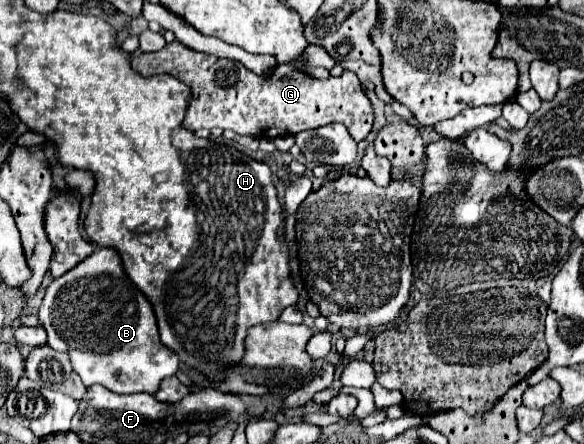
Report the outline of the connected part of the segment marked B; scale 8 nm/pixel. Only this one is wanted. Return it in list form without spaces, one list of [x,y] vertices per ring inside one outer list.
[[[96,248],[82,264],[76,264],[66,276],[52,280],[40,306],[40,322],[48,332],[48,346],[70,356],[74,372],[82,378],[84,386],[102,384],[116,394],[148,392],[154,394],[166,376],[178,372],[178,356],[160,342],[156,316],[150,300],[126,276],[122,258],[112,248]]]

